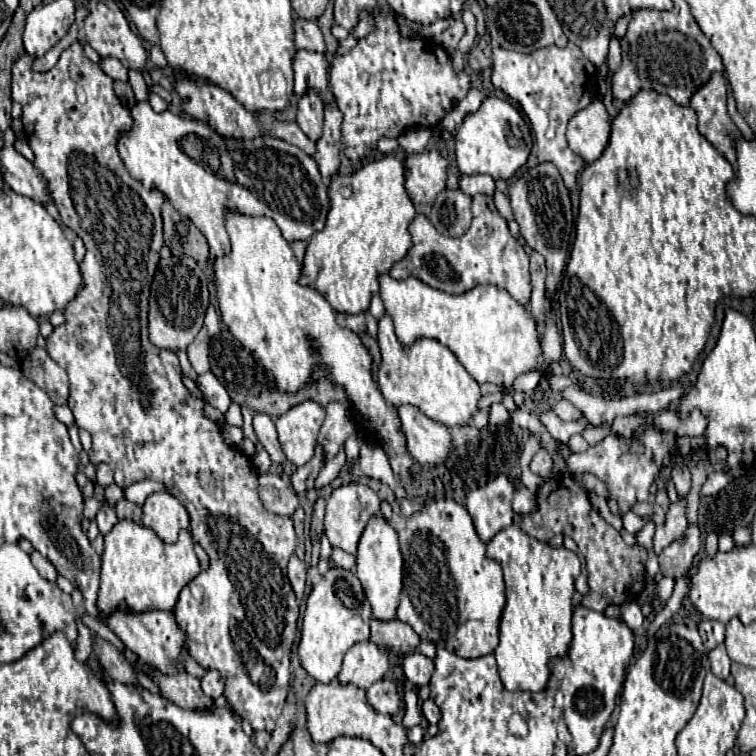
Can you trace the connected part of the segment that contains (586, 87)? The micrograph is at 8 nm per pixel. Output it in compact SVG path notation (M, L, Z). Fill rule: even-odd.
M568 43L564 49L552 45L524 55L496 45L492 49L492 85L520 103L522 111L532 121L538 161L552 161L558 167L564 185L570 191L576 189L578 171L582 169L584 161L568 147L564 137L566 123L576 111L588 107L596 93L596 67L582 55L580 47L576 47L576 43Z

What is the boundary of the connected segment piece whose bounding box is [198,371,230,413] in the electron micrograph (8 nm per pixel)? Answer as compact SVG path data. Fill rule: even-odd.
M210 371L198 375L198 381L200 381L198 387L200 387L200 391L204 393L206 401L208 401L210 405L214 405L218 411L226 413L228 407L230 407L230 397L228 397L226 389L222 387L222 383L220 383Z

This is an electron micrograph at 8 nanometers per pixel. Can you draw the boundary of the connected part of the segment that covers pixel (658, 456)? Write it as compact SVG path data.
M646 427L644 435L642 435L642 443L646 445L646 451L642 455L632 455L632 453L628 453L628 449L620 437L606 437L598 447L590 447L586 453L570 453L568 459L564 459L564 463L571 473L588 472L600 477L608 485L612 499L618 501L620 511L626 513L626 511L630 511L630 507L634 503L648 499L648 495L650 495L648 489L658 475L664 455L674 449L674 435L656 433L652 427Z

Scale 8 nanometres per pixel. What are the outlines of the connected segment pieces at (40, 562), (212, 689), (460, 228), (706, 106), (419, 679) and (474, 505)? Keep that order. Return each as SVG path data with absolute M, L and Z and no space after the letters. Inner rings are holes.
M34 551L30 557L32 557L34 567L38 569L38 573L40 573L44 579L48 579L48 581L56 581L58 573L56 573L56 569L52 567L52 563L50 563L50 561L48 561L44 555L40 555L38 551Z
M206 671L206 675L200 681L202 681L202 691L206 697L216 699L224 693L224 679L220 677L218 671Z
M444 189L432 203L430 221L442 235L462 237L472 221L470 195L460 189Z
M722 73L712 75L712 79L708 79L696 95L692 95L690 107L698 115L698 131L734 165L734 139L738 137L738 127L726 111L726 87Z
M410 651L410 653L404 657L402 667L404 667L406 679L408 679L414 687L428 685L430 677L432 677L432 671L434 671L432 659L428 659L426 655L422 655L420 651Z
M498 475L484 487L468 493L466 509L472 515L474 527L484 543L500 529L512 525L512 495L514 485L506 475Z

